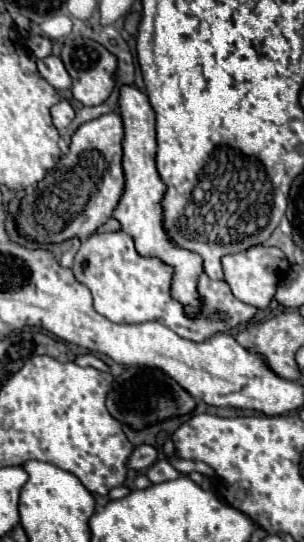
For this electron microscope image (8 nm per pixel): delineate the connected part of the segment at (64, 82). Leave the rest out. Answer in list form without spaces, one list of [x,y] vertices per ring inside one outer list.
[[[50,54],[46,58],[36,60],[36,64],[38,64],[38,72],[42,74],[42,78],[48,84],[52,84],[56,90],[70,88],[72,80],[70,80],[70,76],[68,76],[68,72],[66,72],[66,68],[64,68],[64,64],[62,64],[62,60],[58,56]]]

